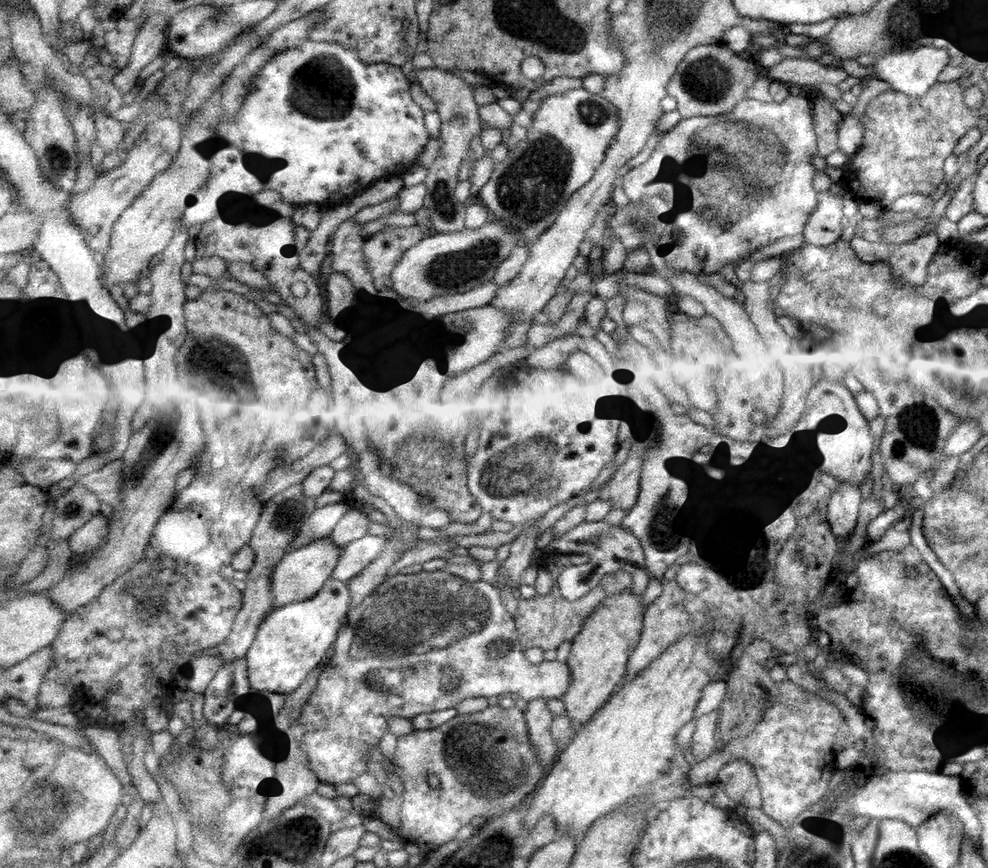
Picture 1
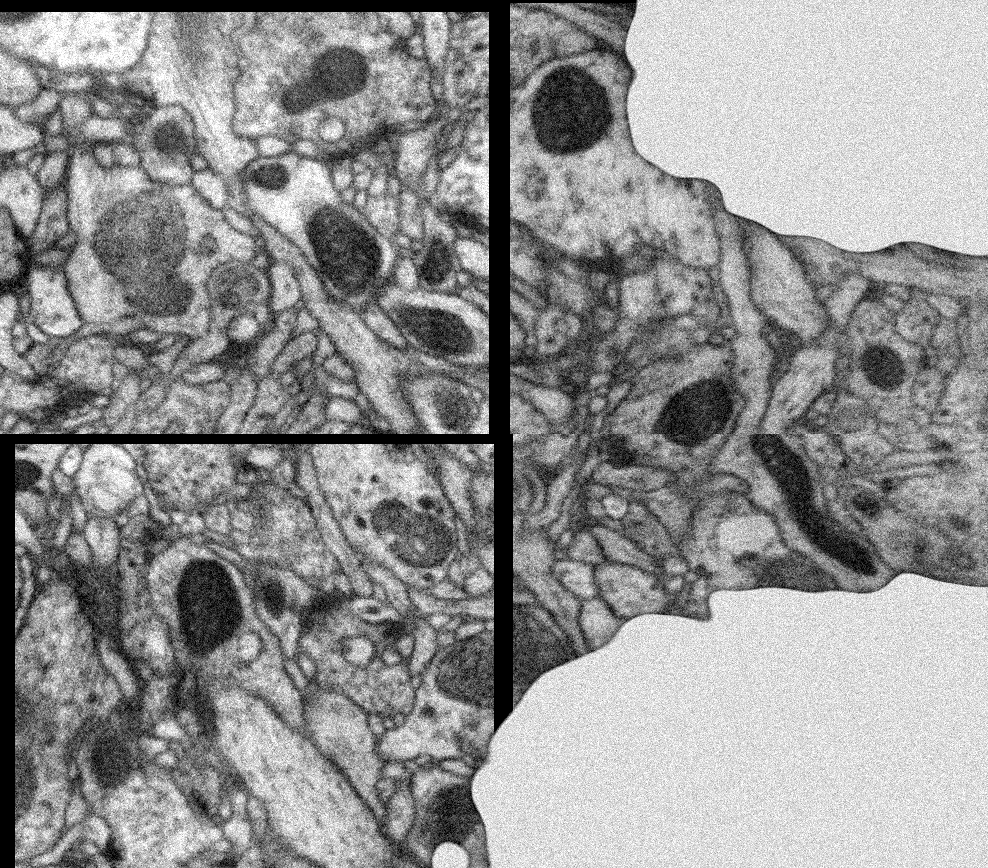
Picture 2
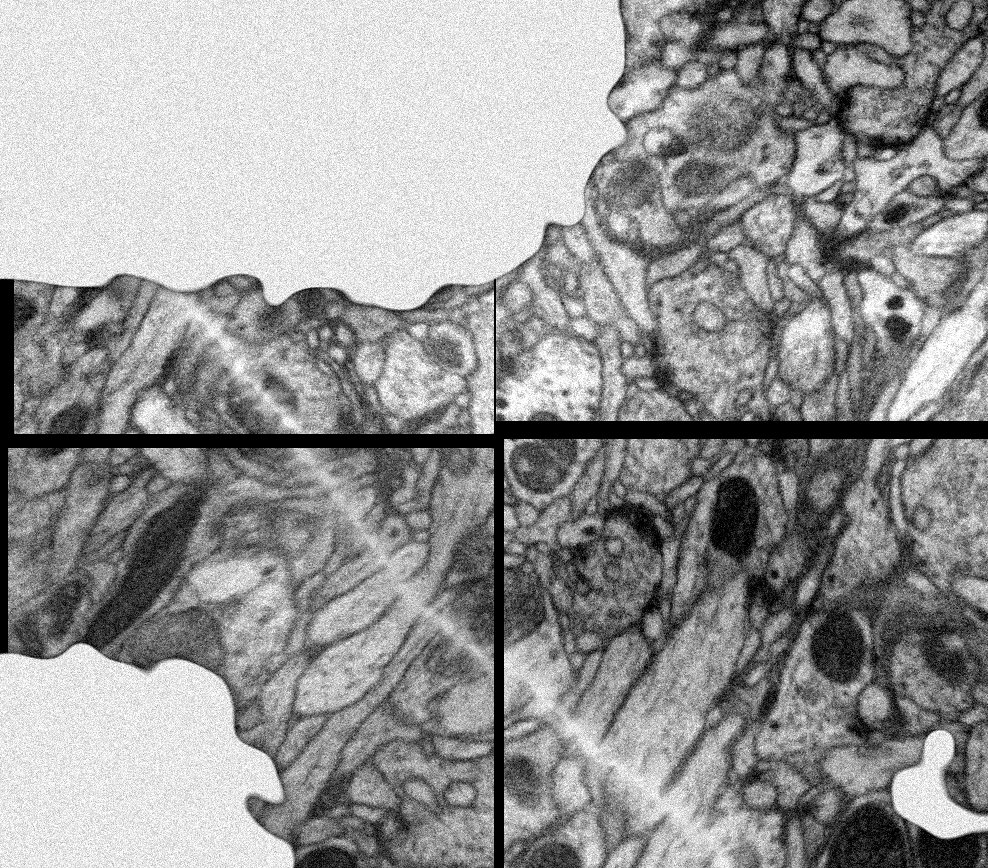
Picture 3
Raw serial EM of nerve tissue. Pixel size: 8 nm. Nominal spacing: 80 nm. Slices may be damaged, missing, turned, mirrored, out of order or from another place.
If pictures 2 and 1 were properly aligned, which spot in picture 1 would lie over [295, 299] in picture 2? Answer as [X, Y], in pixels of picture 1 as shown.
[586, 238]

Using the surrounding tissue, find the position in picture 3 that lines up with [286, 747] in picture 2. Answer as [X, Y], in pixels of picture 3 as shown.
[679, 671]

